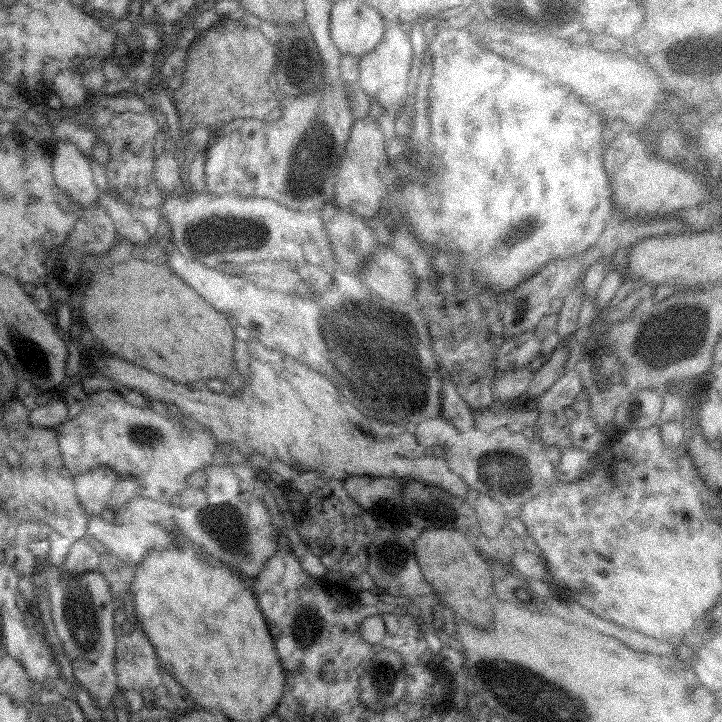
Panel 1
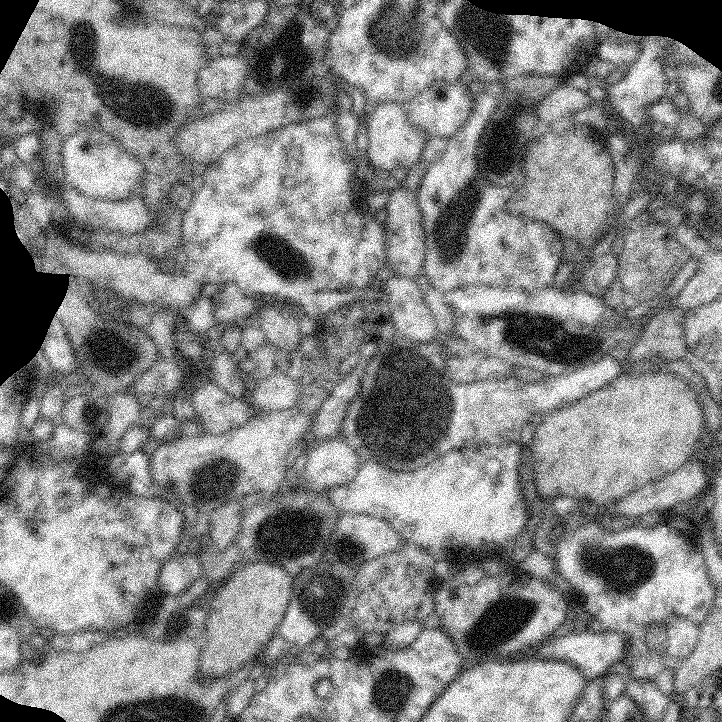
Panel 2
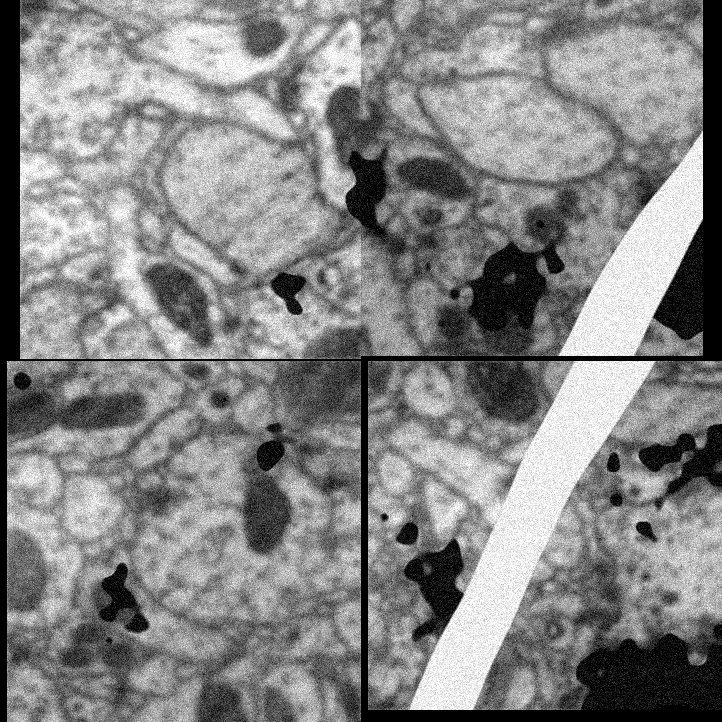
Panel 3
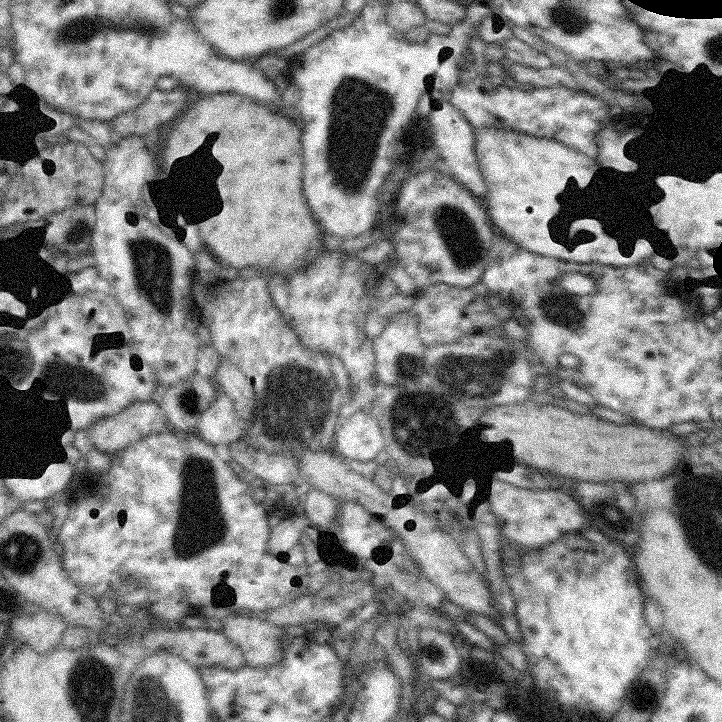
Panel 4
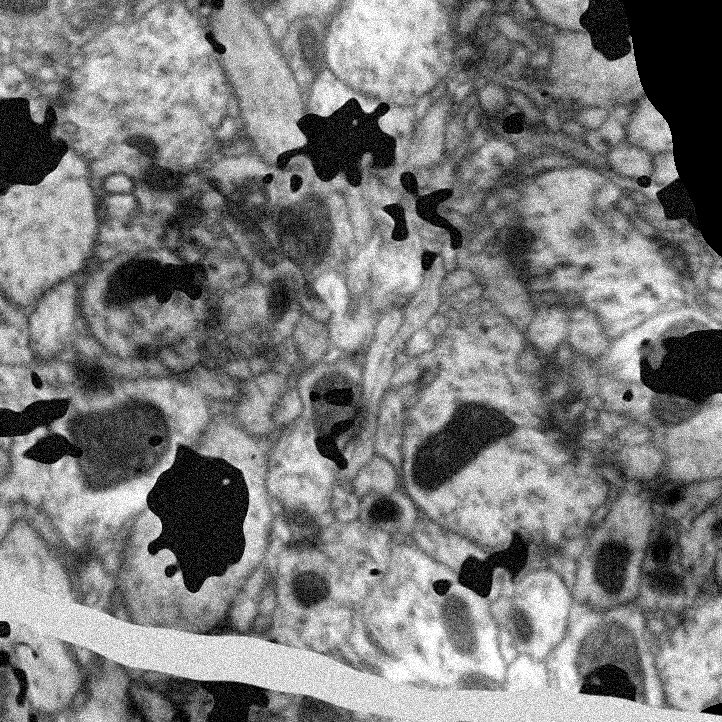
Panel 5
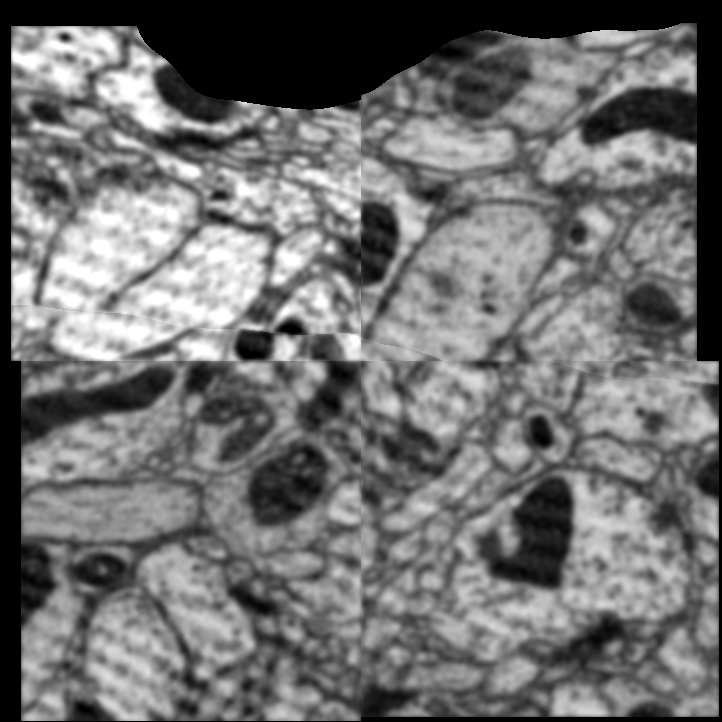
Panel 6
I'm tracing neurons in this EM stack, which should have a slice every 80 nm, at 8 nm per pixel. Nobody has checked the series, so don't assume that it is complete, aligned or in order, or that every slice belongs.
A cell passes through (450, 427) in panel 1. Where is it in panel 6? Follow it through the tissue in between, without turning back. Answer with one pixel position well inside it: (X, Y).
(360, 501)

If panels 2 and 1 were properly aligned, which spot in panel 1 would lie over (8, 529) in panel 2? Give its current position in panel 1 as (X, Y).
(703, 541)

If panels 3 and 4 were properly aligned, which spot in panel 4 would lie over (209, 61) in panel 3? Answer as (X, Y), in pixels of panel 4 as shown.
(223, 33)

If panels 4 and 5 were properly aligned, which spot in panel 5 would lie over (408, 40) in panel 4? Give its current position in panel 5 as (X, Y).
(17, 441)

